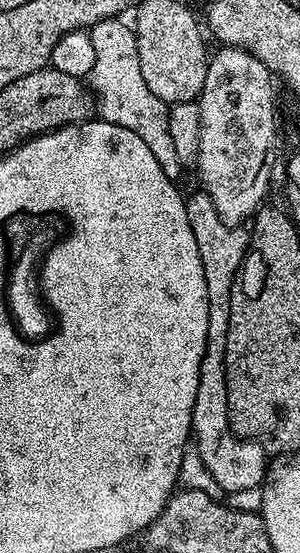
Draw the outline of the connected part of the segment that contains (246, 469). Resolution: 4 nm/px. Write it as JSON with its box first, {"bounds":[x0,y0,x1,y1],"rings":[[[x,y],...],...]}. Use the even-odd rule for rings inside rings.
{"bounds":[186,191,270,494],"rings":[[[196,191],[186,201],[186,215],[190,223],[190,231],[194,231],[194,239],[198,242],[198,255],[202,255],[202,271],[206,275],[206,299],[208,300],[208,338],[206,351],[202,355],[202,367],[198,379],[198,395],[192,408],[192,437],[195,452],[199,453],[202,463],[206,463],[206,471],[214,475],[215,482],[225,494],[248,493],[251,489],[259,490],[264,484],[264,475],[270,464],[264,448],[256,441],[247,441],[245,437],[237,437],[228,424],[228,380],[224,377],[224,348],[226,347],[226,331],[230,319],[230,295],[232,287],[248,253],[249,234],[243,228],[225,225],[224,220],[214,211],[214,203],[210,195]]]}

